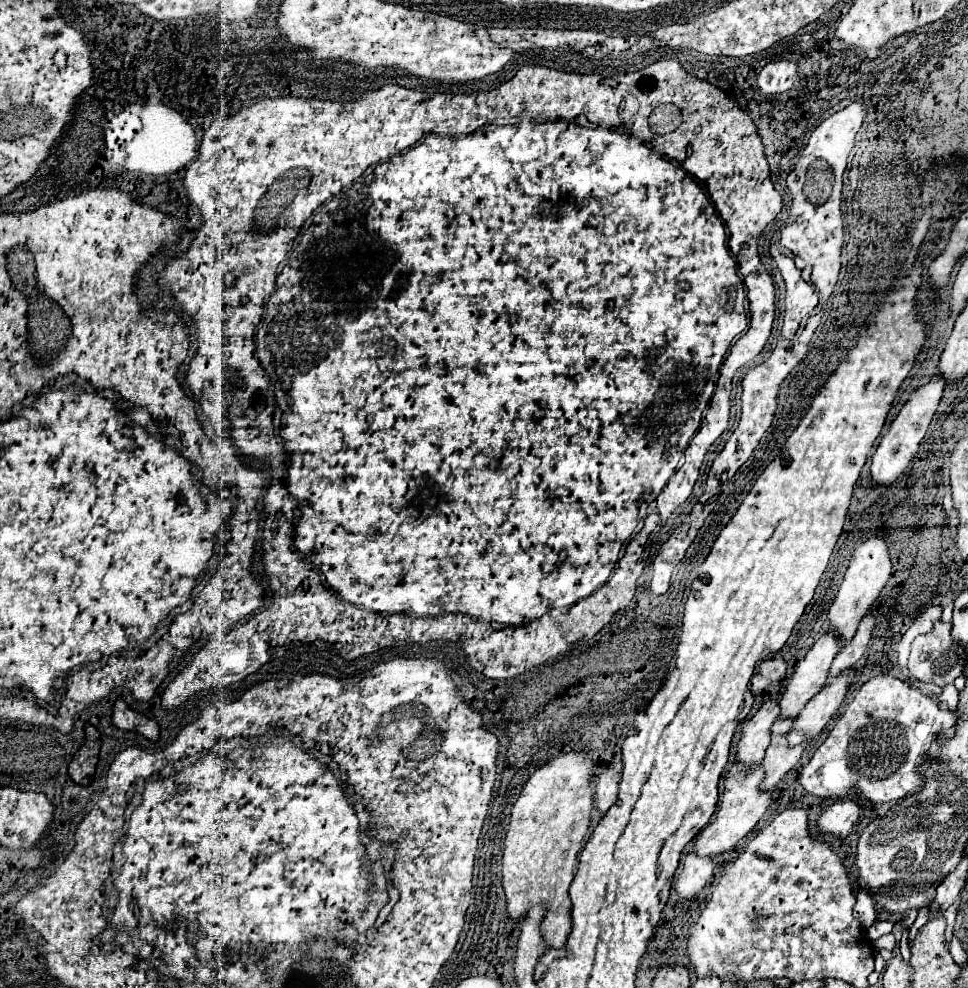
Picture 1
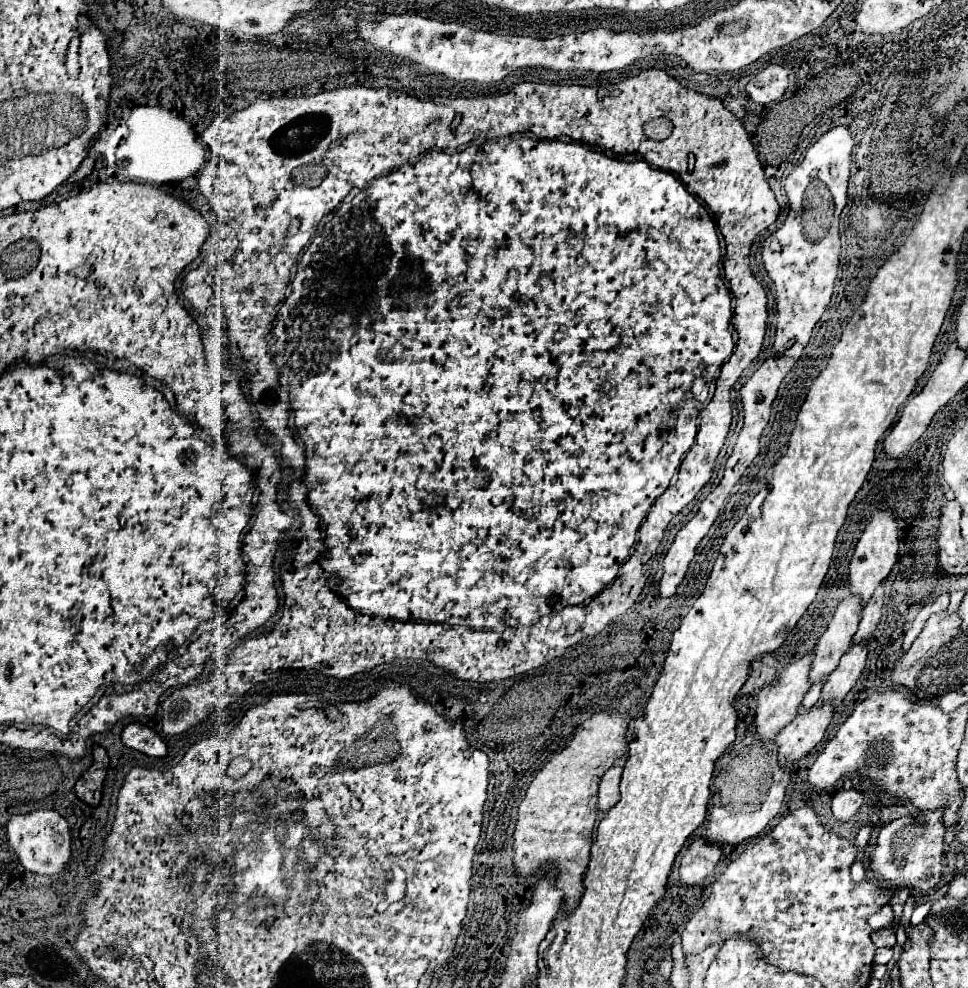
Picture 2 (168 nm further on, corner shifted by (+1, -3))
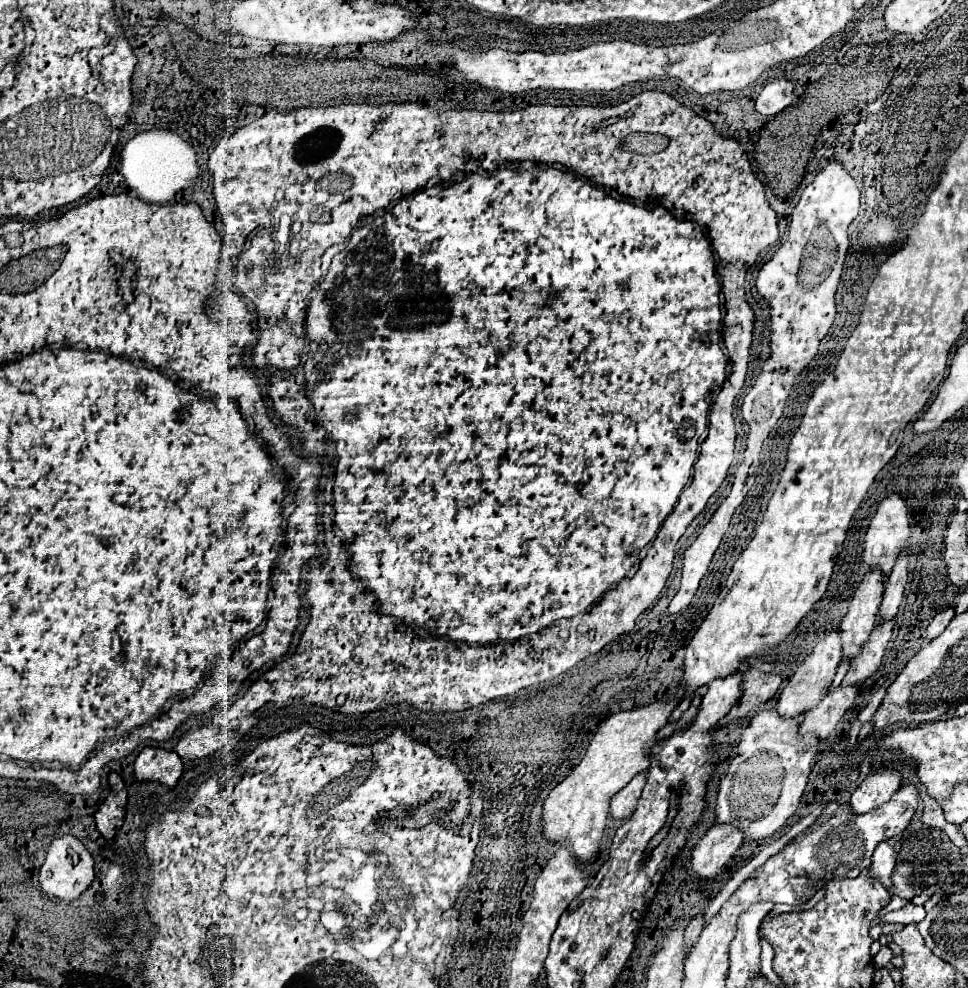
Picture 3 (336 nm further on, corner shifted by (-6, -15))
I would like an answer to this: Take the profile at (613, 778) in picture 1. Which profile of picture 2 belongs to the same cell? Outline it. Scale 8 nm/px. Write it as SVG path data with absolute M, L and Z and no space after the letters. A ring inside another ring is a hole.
M612 766L600 782L600 790L598 790L598 808L602 812L608 812L618 800L620 800L620 792L618 792L618 784L622 776L622 768L620 766Z

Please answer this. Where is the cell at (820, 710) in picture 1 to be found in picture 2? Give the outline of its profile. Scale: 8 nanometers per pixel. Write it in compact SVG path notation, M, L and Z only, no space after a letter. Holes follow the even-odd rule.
M866 642L852 646L842 658L838 668L828 676L822 694L828 694L828 698L836 698L842 700L856 684L856 680L860 678L862 670L864 670L864 662L866 662Z

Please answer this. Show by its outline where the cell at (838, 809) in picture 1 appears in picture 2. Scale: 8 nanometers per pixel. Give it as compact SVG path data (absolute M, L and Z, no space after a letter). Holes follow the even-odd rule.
M852 788L852 790L840 790L834 794L834 806L832 812L840 822L848 822L858 808L862 806L862 796Z

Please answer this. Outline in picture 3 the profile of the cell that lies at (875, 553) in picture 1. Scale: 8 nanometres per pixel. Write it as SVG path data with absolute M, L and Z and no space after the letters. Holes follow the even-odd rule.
M889 492L877 506L877 512L873 514L867 534L865 534L865 550L863 550L863 560L871 566L871 568L879 568L883 574L889 574L897 554L901 552L901 548L909 542L911 536L911 522L909 522L909 510L907 504L903 500L903 496L899 492Z

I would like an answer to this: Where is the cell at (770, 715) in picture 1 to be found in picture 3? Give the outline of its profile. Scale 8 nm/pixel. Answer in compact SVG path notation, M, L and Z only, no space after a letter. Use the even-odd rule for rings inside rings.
M835 628L831 630L815 648L813 652L805 658L805 662L797 668L797 672L793 674L793 678L787 682L787 686L783 688L781 696L779 696L779 702L777 702L777 710L781 716L785 718L791 718L791 716L797 716L797 714L803 714L807 712L811 706L815 706L825 694L827 694L827 688L831 686L833 678L835 678L835 672L837 672L837 666L841 664L841 632Z

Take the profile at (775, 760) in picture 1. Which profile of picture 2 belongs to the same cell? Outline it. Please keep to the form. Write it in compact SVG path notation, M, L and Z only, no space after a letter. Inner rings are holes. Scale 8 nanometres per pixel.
M830 702L820 708L800 708L794 722L782 728L782 732L774 740L778 746L778 762L782 766L790 766L806 756L816 744L820 744L830 724L832 712L834 708Z

